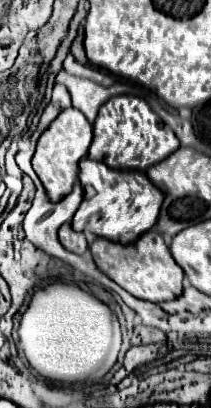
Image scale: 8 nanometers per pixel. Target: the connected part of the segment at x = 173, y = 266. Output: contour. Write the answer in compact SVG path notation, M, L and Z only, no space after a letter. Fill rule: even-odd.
M148 231L146 235L140 235L136 243L130 243L130 245L110 243L108 239L96 239L90 245L90 253L92 253L94 263L98 263L100 271L104 271L114 283L118 283L136 299L162 303L162 301L172 301L178 295L182 295L184 271L172 259L168 245L164 243L162 235L156 231Z

